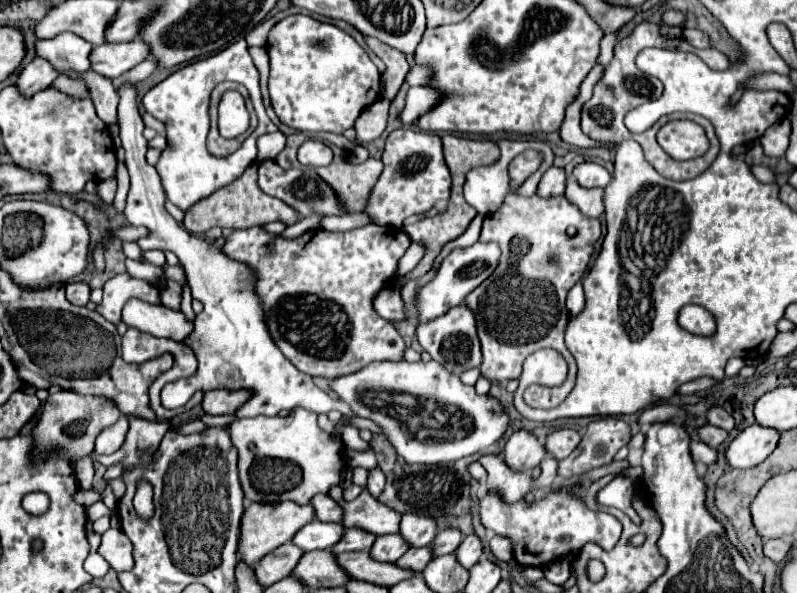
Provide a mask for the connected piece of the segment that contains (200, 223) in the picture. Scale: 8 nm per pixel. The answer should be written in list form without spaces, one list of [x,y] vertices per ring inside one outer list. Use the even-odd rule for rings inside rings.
[[[258,165],[249,166],[244,173],[231,184],[219,188],[215,194],[195,202],[183,218],[183,226],[187,232],[203,236],[207,230],[219,226],[219,228],[251,228],[251,226],[261,226],[267,222],[281,220],[285,224],[295,224],[299,220],[299,214],[291,210],[287,204],[281,204],[279,199],[265,194],[258,186]]]

